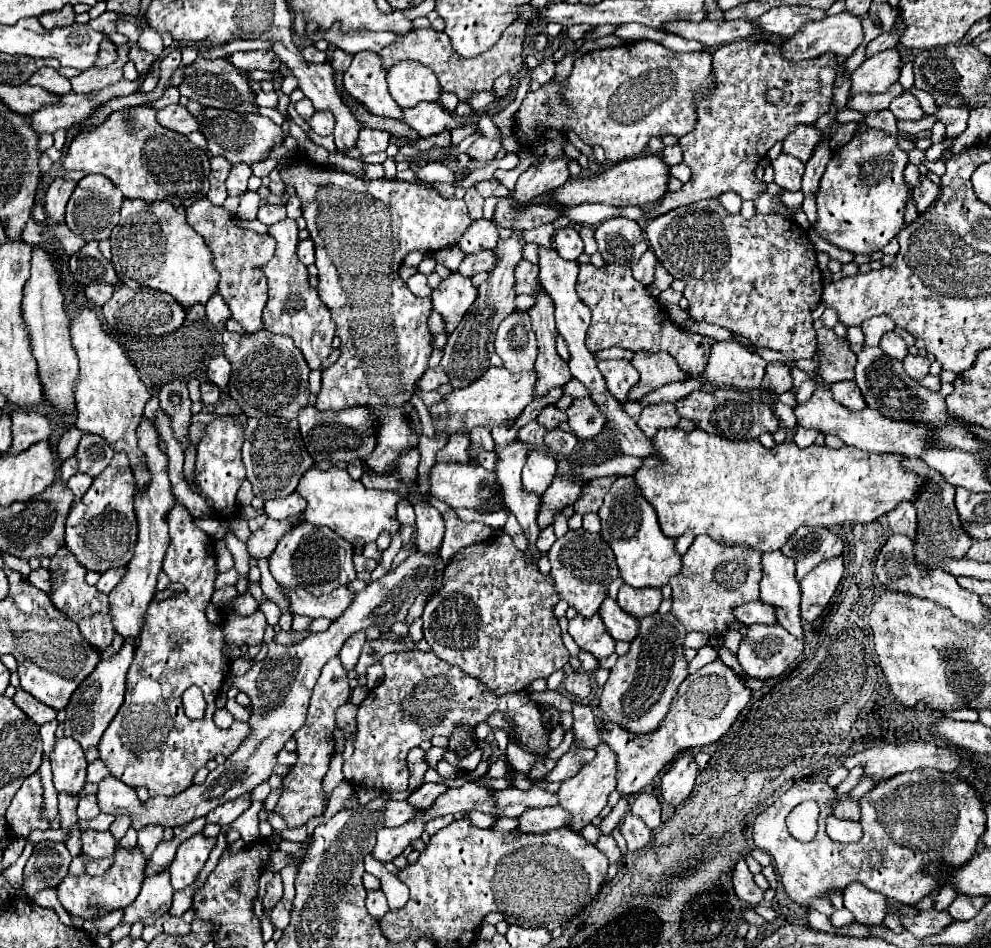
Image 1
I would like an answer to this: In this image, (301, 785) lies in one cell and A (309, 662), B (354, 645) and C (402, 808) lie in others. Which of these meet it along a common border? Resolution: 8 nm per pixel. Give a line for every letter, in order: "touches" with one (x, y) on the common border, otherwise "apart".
A: touches (311, 695)
B: touches (342, 664)
C: apart

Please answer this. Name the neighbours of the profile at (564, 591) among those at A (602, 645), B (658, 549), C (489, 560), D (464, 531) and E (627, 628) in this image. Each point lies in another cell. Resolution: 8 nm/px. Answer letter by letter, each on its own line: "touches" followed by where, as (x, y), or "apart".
A: touches (587, 617)
B: touches (612, 551)
C: touches (556, 590)
D: apart
E: touches (601, 603)

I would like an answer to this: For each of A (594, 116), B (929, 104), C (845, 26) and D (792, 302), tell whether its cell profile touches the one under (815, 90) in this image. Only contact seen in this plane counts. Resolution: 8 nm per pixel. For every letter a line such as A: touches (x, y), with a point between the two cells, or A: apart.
A: touches (702, 96)
B: apart
C: touches (802, 59)
D: touches (682, 205)

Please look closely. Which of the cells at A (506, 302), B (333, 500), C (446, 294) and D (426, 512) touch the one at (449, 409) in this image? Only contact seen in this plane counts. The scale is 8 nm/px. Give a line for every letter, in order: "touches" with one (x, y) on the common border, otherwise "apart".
A: touches (473, 381)
B: apart
C: apart
D: apart

